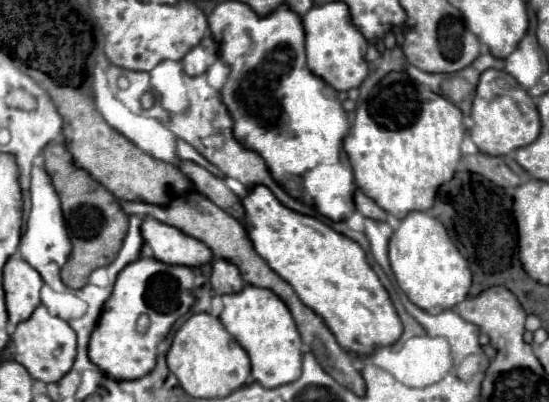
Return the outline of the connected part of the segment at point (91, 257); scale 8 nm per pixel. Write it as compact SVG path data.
M51 141L45 147L45 169L49 171L53 185L61 197L67 229L73 239L73 253L61 269L61 279L67 287L81 289L83 285L87 285L93 269L111 265L115 261L129 227L129 215L123 211L119 199L113 197L113 193L109 193L99 181L95 181L87 171L79 169L73 163L73 157L63 141Z

